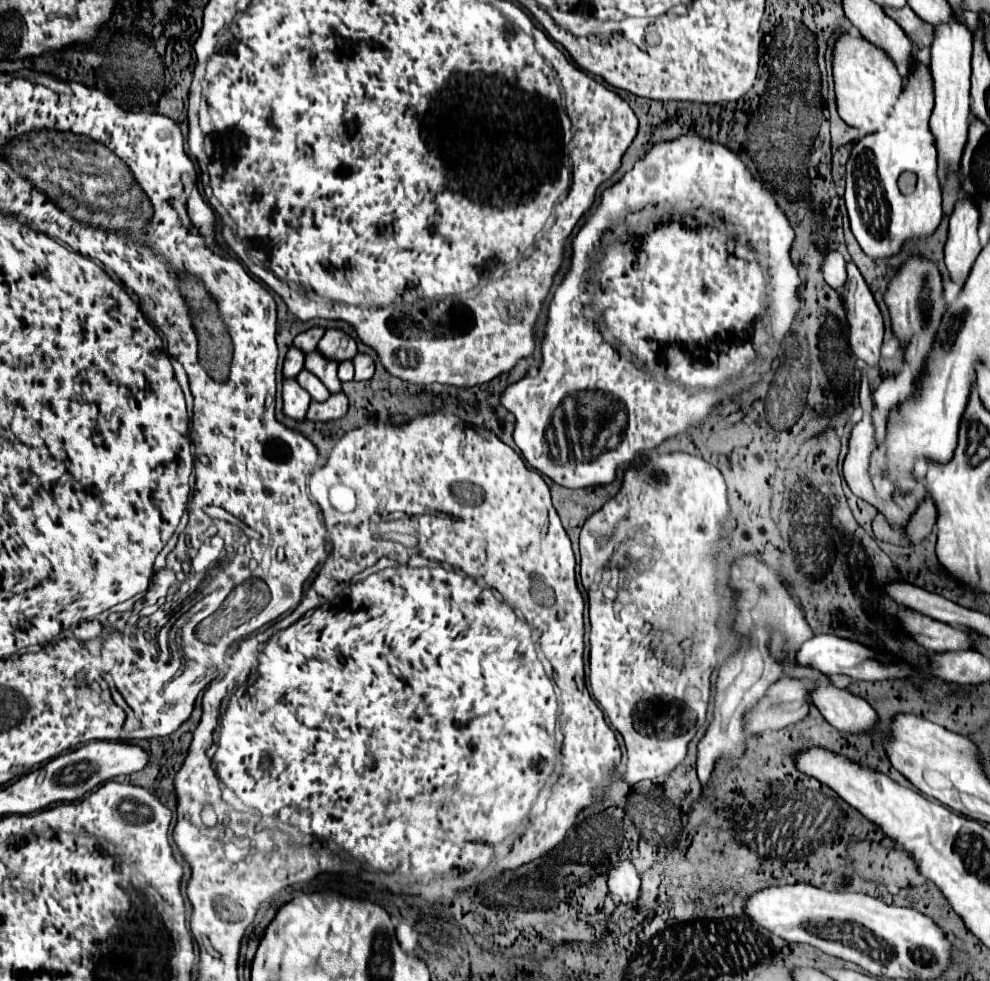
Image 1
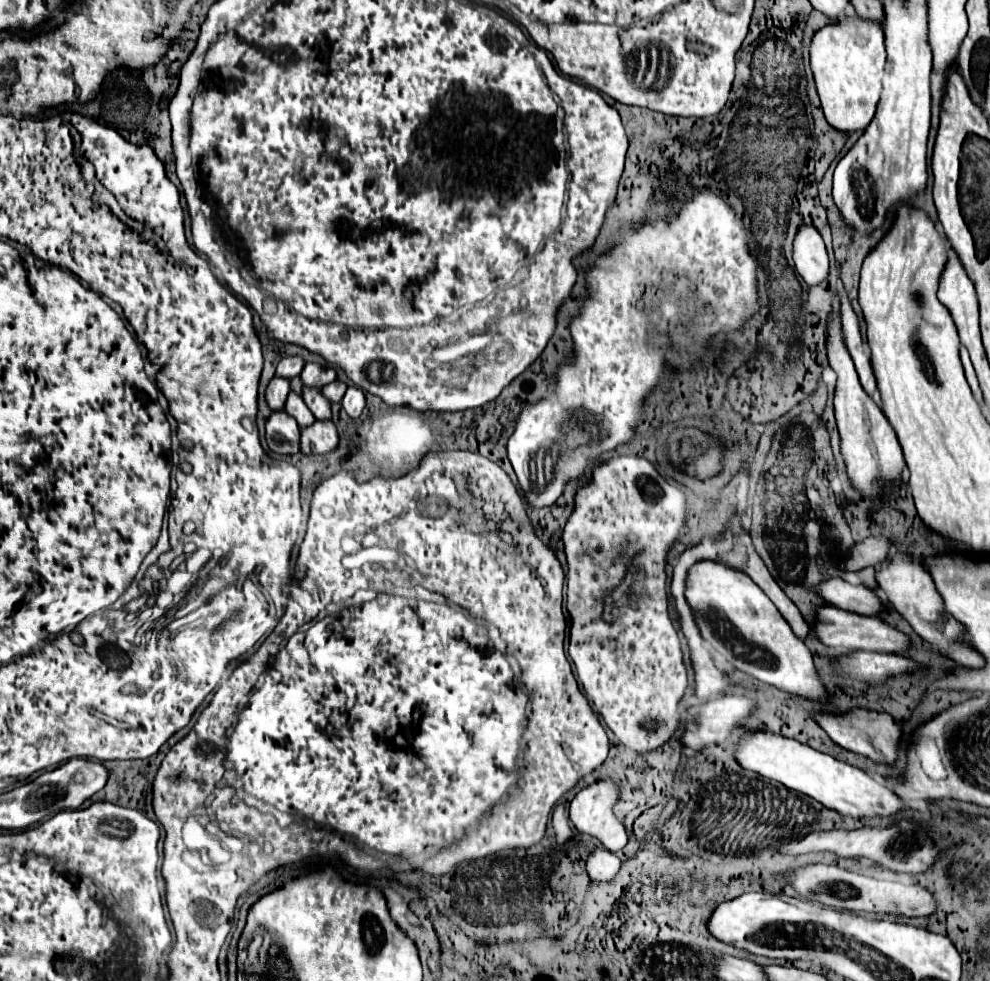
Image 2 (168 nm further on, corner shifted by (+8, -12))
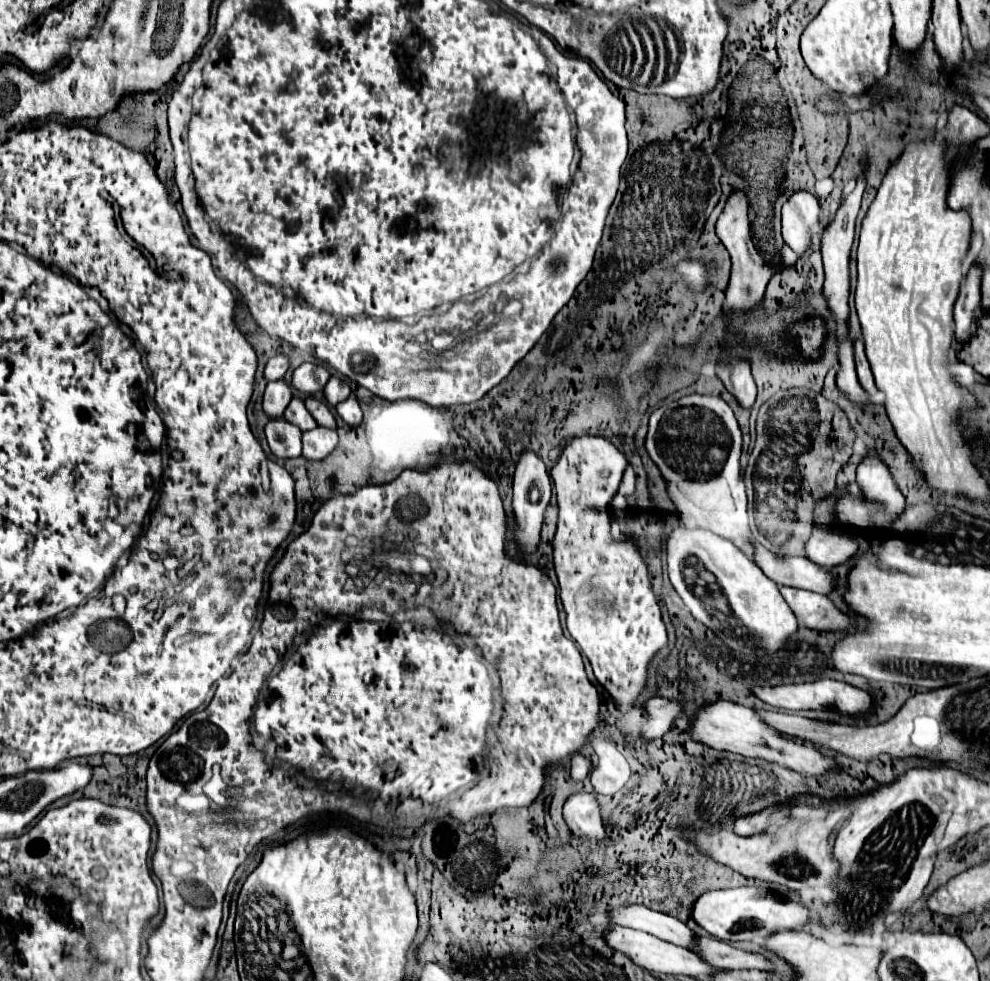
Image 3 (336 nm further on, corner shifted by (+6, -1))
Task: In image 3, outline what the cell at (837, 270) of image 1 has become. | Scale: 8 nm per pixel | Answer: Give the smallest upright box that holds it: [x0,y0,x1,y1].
[781,190,819,256]

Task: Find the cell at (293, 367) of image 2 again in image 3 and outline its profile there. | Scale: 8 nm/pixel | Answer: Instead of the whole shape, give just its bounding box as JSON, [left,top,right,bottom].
[263,354,289,382]

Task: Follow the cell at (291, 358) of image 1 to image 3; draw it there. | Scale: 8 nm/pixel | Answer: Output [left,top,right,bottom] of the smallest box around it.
[263,380,291,418]

